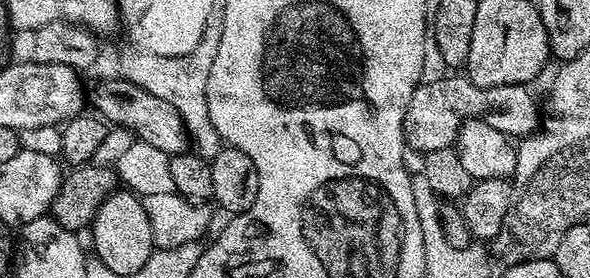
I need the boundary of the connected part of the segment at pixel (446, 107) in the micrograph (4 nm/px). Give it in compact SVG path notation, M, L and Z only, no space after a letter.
M468 76L461 77L437 77L434 81L422 80L416 91L411 95L411 103L407 103L407 115L403 119L403 131L405 143L410 150L418 155L424 155L431 151L448 149L456 142L457 133L465 121L485 121L487 127L495 127L495 131L503 131L510 139L520 139L537 132L539 128L539 109L537 113L537 101L533 98L534 90L529 85L504 85L503 87L479 87L471 83Z

